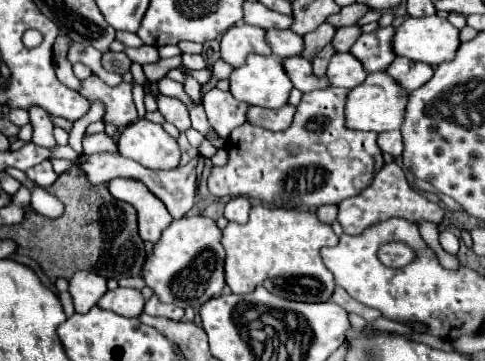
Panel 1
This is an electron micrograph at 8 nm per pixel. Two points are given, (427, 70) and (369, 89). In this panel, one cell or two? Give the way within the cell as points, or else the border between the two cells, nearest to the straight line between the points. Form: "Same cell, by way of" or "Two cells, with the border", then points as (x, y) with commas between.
Two cells, with the border (386, 71), (409, 94)

